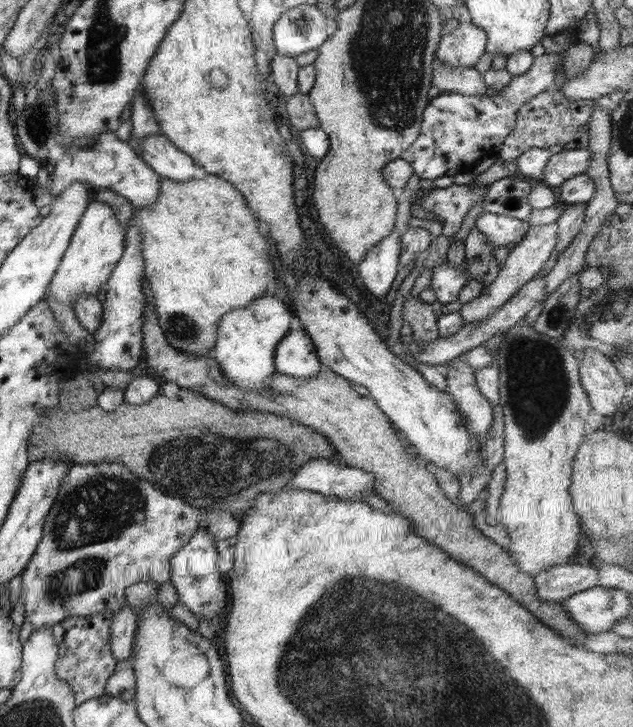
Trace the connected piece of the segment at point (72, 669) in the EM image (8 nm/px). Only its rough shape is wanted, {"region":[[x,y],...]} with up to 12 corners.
{"region":[[112,609],[51,627],[54,672],[77,706],[103,696],[118,661]]}

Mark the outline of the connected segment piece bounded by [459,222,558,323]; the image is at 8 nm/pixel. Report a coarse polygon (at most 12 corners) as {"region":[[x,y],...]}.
{"region":[[556,222],[526,238],[479,298],[462,306],[465,322],[488,319],[536,277],[558,241]]}

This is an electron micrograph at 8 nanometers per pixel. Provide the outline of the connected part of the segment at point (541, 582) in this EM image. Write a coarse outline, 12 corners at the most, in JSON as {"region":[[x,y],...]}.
{"region":[[573,561],[534,576],[538,596],[560,603],[598,585],[592,564]]}

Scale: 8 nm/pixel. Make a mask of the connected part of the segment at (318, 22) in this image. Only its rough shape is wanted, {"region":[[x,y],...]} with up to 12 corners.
{"region":[[316,5],[285,12],[273,26],[276,50],[297,58],[328,38]]}

